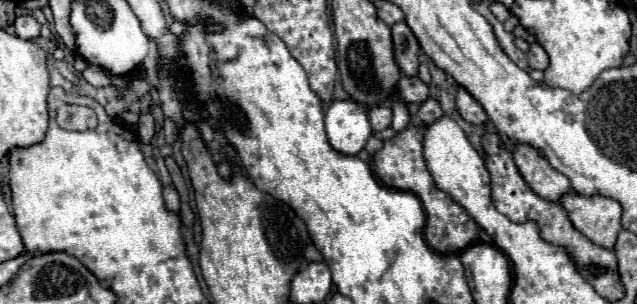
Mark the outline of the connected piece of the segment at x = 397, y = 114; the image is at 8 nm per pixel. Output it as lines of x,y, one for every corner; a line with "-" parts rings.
398,99
394,101
392,111
394,111
394,117
392,117
392,129
394,129
394,131
402,131
402,129
408,125
410,111
408,111
408,107
406,107
402,101
398,101

